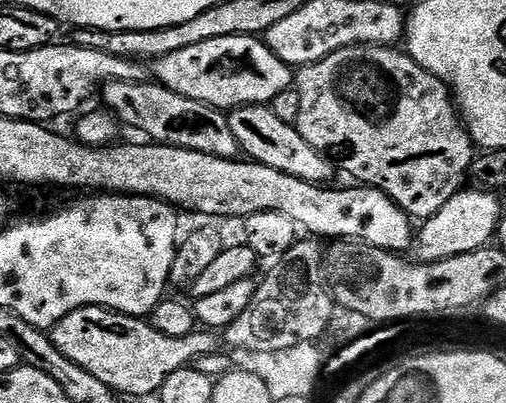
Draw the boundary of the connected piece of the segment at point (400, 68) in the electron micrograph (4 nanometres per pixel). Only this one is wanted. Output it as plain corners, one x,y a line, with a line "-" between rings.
373,46
337,49
337,53
329,53
329,57
325,57
321,61
310,63
308,67
298,68
293,79
293,89
301,97
301,113
293,126
301,133
303,140
315,151
322,151
328,159
334,161
338,166
340,163
355,178
352,180
356,184
376,187
379,191
385,192
406,215
411,216
412,220
425,221
429,217
433,217
441,209
441,205
445,205
445,201
449,201
449,197
453,197
458,191
464,190
466,183
463,182
467,179
467,171
469,175
477,158
475,143
471,139
471,134
467,132
467,128
453,102
451,92
437,77
433,77
433,73
429,73
424,67
417,65
417,61
413,61
410,55
402,50
395,47

